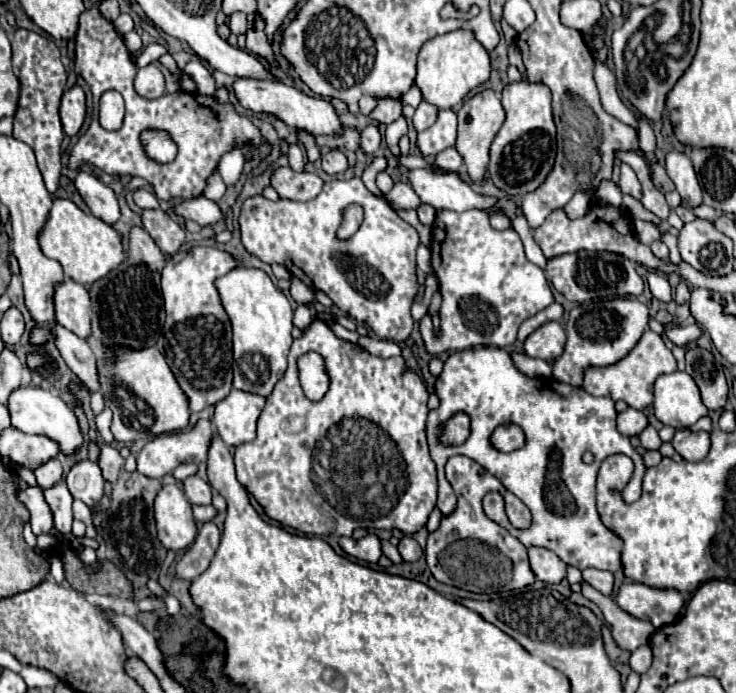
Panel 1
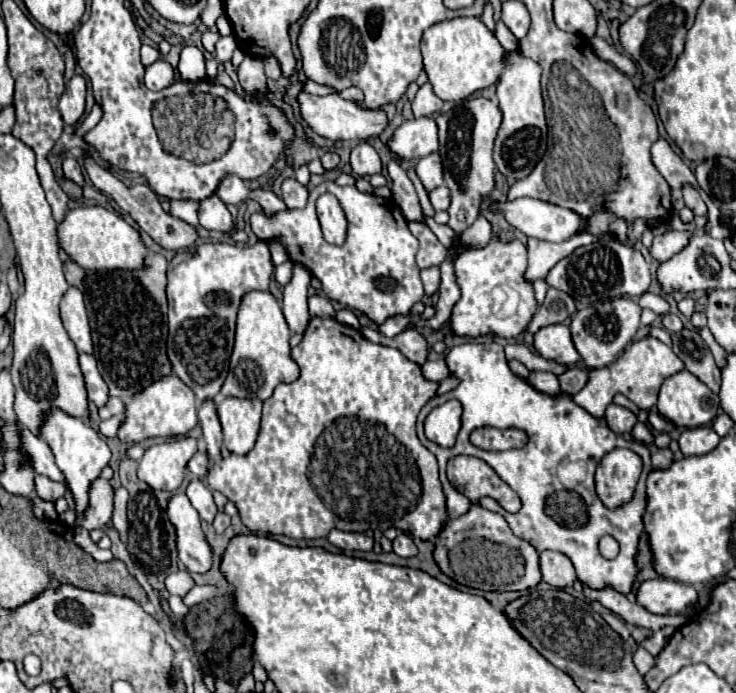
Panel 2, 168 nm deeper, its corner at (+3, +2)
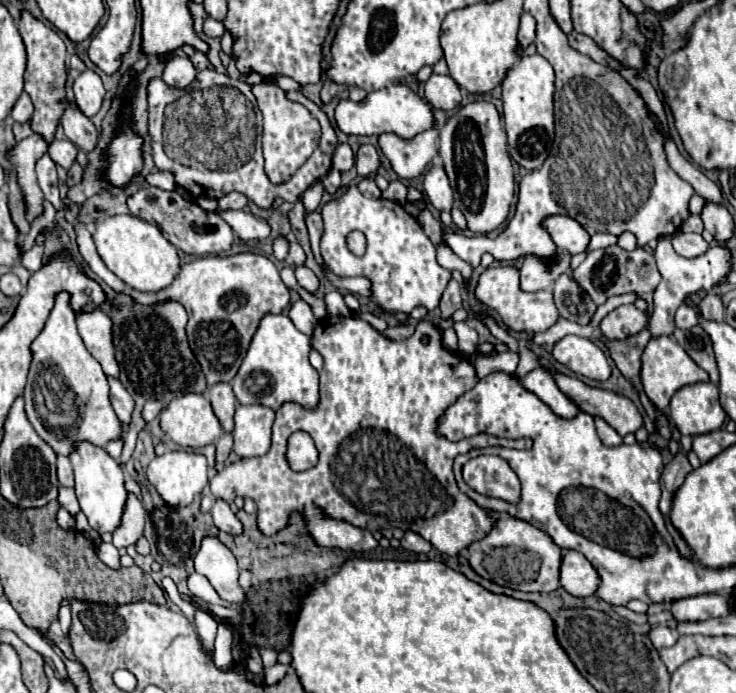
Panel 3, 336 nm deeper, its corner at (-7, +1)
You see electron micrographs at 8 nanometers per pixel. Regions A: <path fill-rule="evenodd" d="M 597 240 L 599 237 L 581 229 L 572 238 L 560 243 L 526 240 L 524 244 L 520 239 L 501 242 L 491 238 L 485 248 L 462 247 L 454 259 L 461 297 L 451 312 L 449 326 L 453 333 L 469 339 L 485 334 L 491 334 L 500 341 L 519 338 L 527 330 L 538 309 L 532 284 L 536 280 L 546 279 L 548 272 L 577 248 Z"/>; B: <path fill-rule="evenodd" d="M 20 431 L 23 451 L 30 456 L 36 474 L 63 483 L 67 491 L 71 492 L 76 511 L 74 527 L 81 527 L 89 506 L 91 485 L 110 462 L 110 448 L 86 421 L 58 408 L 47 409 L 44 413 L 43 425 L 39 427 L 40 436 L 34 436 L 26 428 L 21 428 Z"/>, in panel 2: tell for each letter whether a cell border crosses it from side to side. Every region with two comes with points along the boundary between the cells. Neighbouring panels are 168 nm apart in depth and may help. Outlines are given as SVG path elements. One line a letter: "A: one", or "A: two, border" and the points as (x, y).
A: two, border (525, 244), (526, 267), (523, 276), (531, 285)
B: two, border (39, 436), (53, 453), (55, 464), (63, 475), (63, 483)

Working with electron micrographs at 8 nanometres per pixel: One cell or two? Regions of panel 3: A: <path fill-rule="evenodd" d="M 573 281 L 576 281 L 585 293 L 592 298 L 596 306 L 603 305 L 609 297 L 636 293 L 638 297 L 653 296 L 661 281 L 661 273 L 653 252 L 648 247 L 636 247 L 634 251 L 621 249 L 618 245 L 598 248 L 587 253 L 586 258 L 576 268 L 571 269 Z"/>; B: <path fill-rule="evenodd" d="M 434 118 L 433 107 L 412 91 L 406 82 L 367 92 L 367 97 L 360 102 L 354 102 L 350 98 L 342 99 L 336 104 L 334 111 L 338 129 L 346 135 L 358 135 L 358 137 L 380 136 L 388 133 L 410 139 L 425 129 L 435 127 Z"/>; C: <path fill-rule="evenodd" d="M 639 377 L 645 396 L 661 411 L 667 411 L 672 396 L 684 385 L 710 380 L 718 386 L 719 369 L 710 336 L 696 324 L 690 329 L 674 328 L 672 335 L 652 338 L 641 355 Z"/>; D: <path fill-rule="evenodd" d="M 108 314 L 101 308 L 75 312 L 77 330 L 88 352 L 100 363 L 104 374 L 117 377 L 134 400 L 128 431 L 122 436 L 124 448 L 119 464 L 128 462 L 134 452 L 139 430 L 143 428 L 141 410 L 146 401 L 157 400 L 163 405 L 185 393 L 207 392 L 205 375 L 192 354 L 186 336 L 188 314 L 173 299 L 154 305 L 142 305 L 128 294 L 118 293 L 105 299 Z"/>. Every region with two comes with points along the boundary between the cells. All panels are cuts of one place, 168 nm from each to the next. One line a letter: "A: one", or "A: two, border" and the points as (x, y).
A: one
B: one
C: two, border (671, 335), (679, 346), (707, 374), (709, 379)
D: two, border (108, 314), (107, 316), (111, 320), (114, 358), (118, 365), (117, 377)

